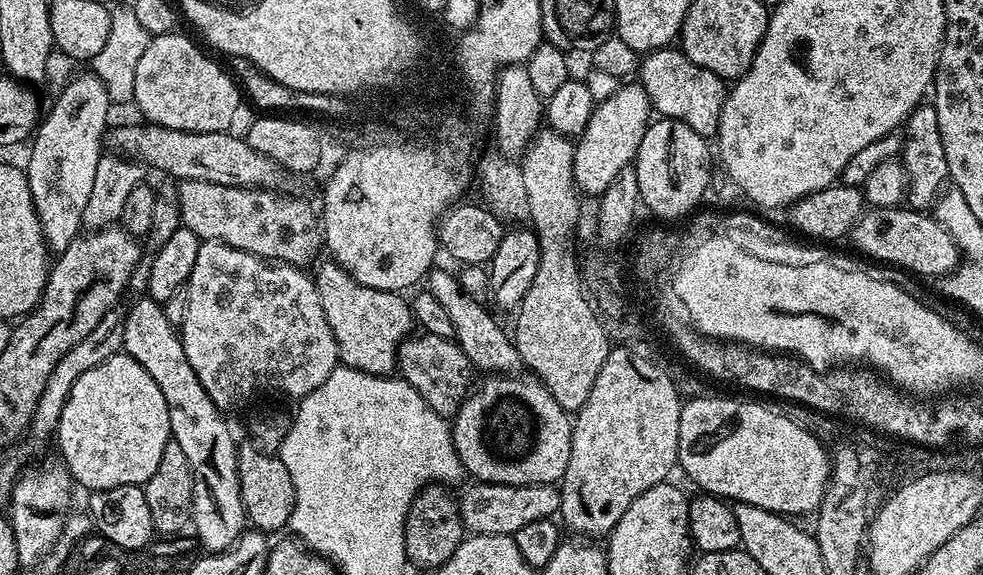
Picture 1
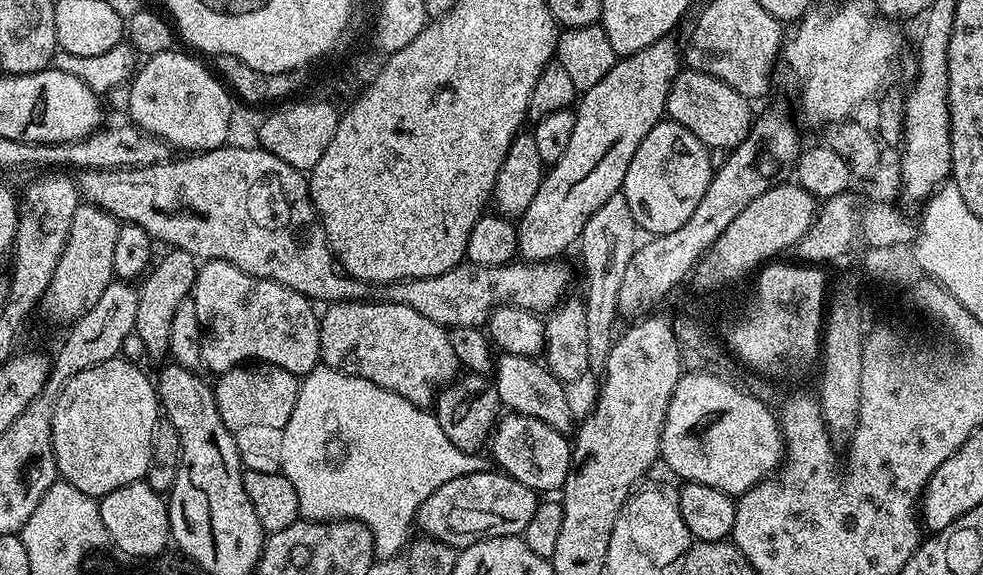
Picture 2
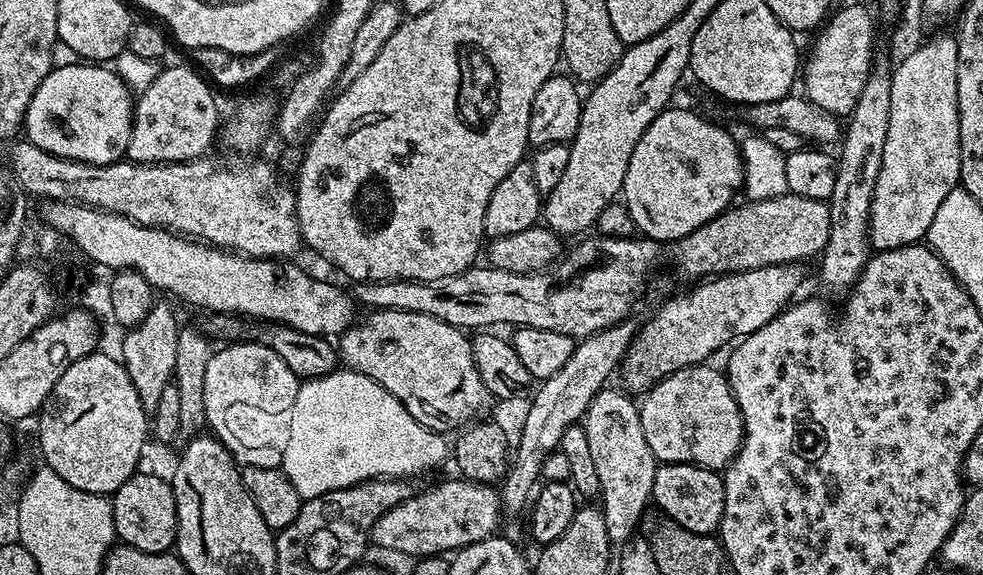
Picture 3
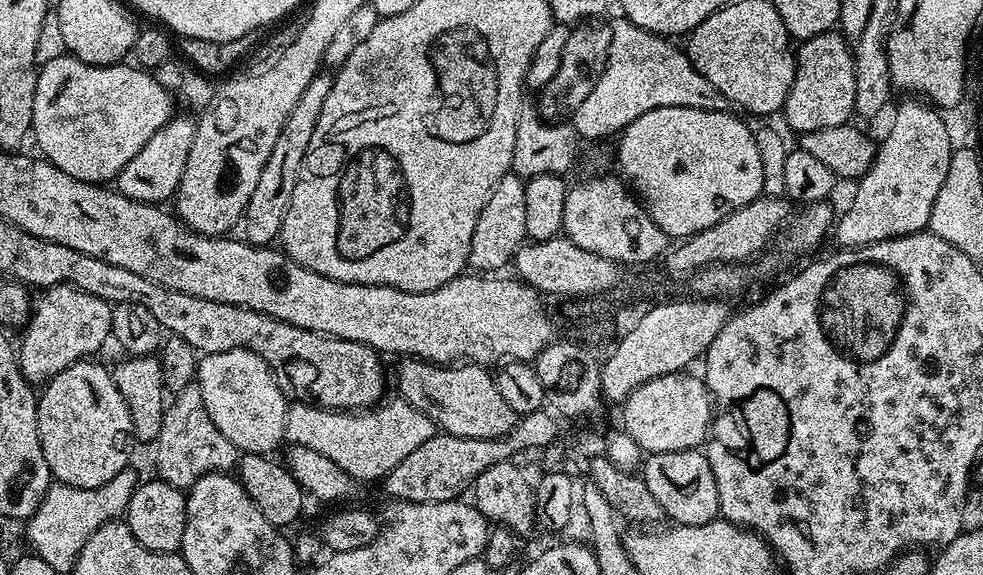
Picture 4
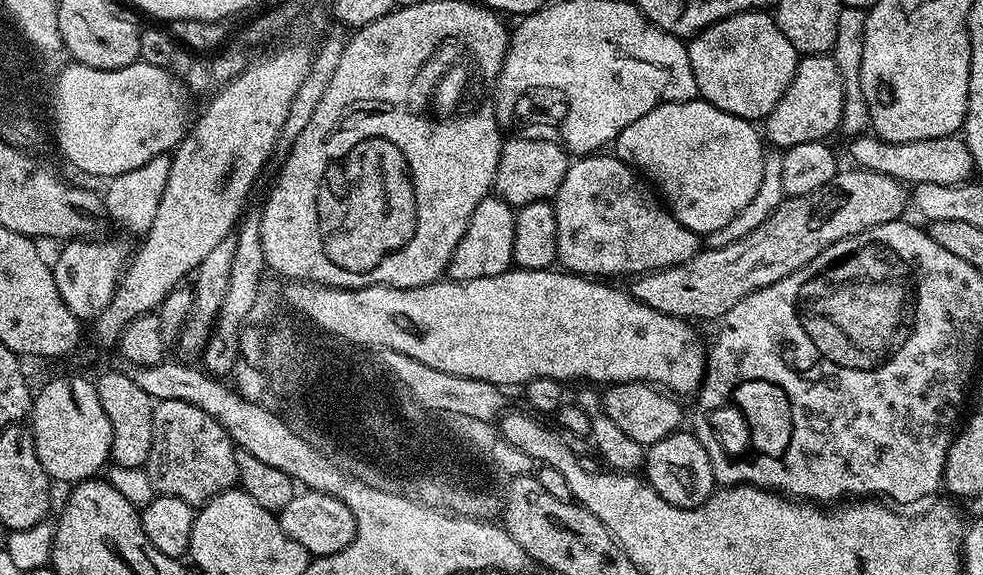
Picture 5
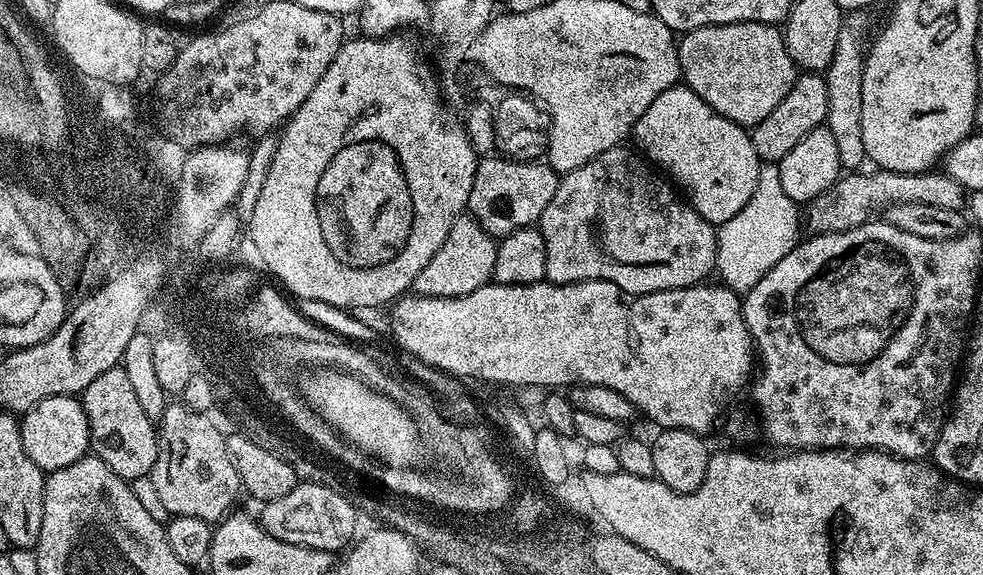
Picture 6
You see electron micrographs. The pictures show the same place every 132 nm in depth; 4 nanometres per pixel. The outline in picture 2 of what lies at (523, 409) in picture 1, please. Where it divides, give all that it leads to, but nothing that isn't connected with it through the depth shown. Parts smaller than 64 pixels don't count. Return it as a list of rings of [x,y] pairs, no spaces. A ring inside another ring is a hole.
[[[501,415],[492,430],[491,448],[492,460],[496,463],[493,465],[505,476],[522,482],[522,486],[532,488],[537,494],[559,493],[564,487],[568,473],[574,467],[574,448],[569,437],[533,416]]]

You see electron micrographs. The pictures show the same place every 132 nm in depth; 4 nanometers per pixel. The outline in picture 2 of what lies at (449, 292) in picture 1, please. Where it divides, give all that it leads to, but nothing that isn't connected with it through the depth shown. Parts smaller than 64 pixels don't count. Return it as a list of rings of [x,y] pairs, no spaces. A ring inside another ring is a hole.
[[[518,354],[497,355],[494,360],[494,383],[505,409],[538,418],[546,422],[546,426],[565,434],[573,431],[572,404],[568,401],[567,390],[564,389],[567,387],[539,359]]]

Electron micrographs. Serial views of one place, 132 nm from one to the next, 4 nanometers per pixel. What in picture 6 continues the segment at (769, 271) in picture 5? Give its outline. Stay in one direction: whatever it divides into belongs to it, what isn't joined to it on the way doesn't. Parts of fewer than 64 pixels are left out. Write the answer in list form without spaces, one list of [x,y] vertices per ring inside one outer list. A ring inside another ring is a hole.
[[[856,170],[841,175],[828,192],[818,194],[806,206],[806,228],[809,233],[845,232],[869,223],[876,211],[886,210],[891,204],[922,202],[925,206],[939,206],[942,210],[961,211],[966,204],[966,190],[942,170],[926,172],[886,172],[883,170]]]

